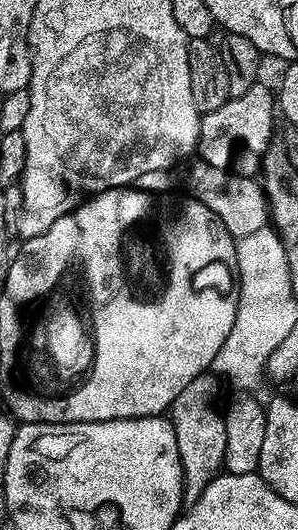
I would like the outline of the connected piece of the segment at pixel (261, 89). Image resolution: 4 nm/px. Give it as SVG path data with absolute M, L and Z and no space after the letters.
M256 81L245 94L227 100L217 110L200 117L199 147L200 159L218 169L225 169L241 176L256 175L258 168L271 144L277 116L277 100L274 91Z

